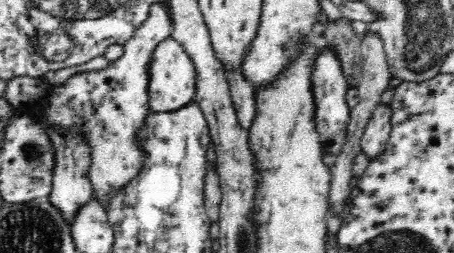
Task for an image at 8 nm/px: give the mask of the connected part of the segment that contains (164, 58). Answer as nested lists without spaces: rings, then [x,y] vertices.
[[[169,36],[157,44],[151,51],[151,59],[147,65],[147,89],[148,103],[151,111],[171,112],[177,108],[184,107],[194,100],[196,95],[195,87],[195,66],[184,50],[184,47],[172,36]]]

